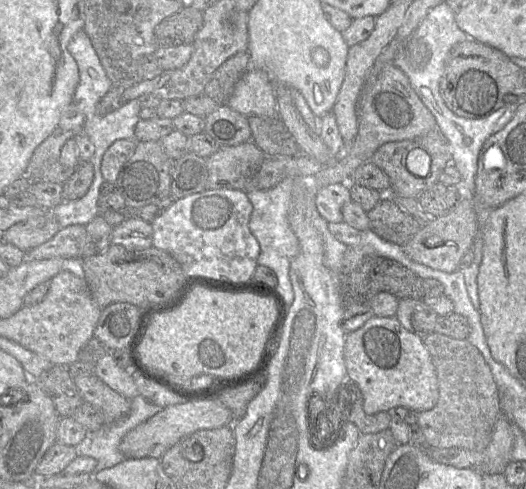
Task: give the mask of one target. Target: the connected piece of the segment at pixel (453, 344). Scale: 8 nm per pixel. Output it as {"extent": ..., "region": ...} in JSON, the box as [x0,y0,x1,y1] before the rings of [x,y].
{"extent":[417,332,502,451],"region":[[[437,332],[423,338],[436,370],[439,399],[430,410],[418,413],[417,423],[425,435],[426,446],[484,451],[489,445],[497,418],[502,414],[500,391],[493,373],[481,352],[467,339],[455,339]]]}

